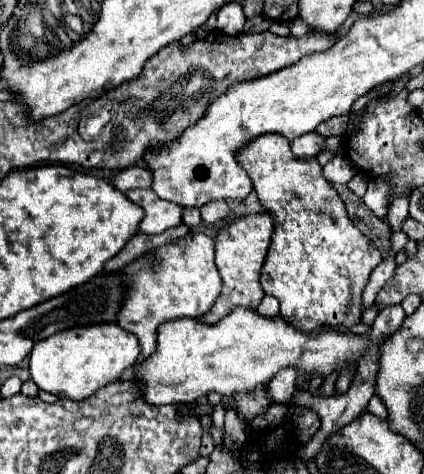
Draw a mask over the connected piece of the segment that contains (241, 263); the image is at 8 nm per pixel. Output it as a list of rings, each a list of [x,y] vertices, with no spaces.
[[[257,213],[257,215],[241,215],[233,221],[227,221],[225,227],[221,227],[215,233],[215,263],[223,279],[223,289],[219,293],[219,299],[211,307],[211,313],[205,313],[201,319],[203,323],[211,325],[229,315],[235,307],[247,307],[257,309],[261,299],[265,297],[259,273],[269,249],[269,241],[273,235],[273,217],[269,213]]]

